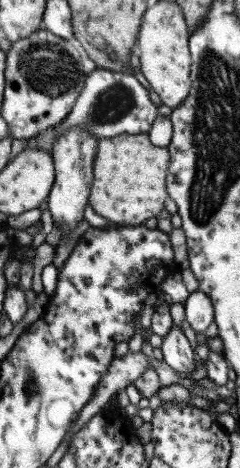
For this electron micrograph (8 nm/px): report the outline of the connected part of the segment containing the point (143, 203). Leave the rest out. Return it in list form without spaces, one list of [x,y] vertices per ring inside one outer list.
[[[122,133],[117,137],[99,138],[93,163],[93,189],[88,203],[111,225],[127,227],[145,224],[147,219],[157,217],[165,208],[169,162],[169,150],[153,145],[148,134]]]

